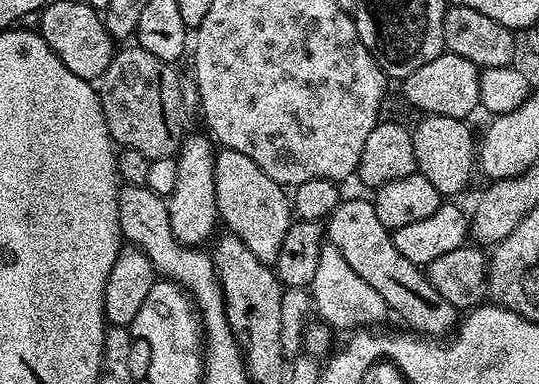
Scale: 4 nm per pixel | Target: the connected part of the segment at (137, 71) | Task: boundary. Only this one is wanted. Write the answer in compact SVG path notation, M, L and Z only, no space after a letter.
M136 43L118 48L114 52L107 71L99 78L99 92L107 131L114 143L121 149L139 151L150 161L172 157L180 149L183 140L183 132L181 133L181 109L183 110L181 86L183 81L182 78L177 78L177 73L173 69L176 68L170 62L151 55L151 51L141 48Z

